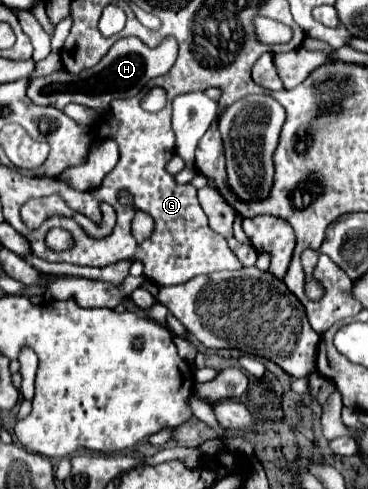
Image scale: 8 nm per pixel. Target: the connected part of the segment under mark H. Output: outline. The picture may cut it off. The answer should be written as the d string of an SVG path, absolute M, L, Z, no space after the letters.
M125 37L125 39L119 39L115 47L109 49L109 53L101 59L101 67L85 69L79 75L61 69L61 71L55 71L53 75L33 79L27 95L37 105L53 105L57 109L59 107L63 109L67 103L79 103L95 111L105 111L113 99L127 99L141 93L153 77L165 75L173 67L175 59L177 59L177 43L173 43L171 37L165 39L155 49L149 49L137 37Z

